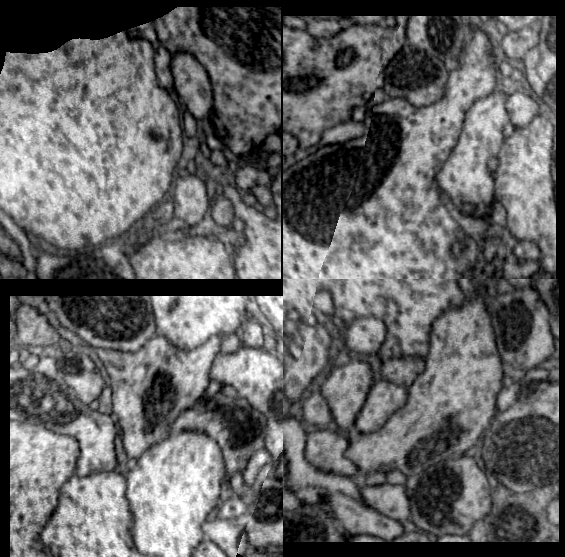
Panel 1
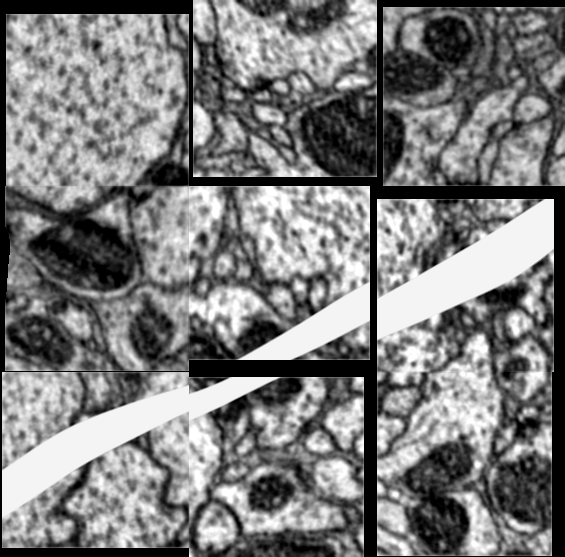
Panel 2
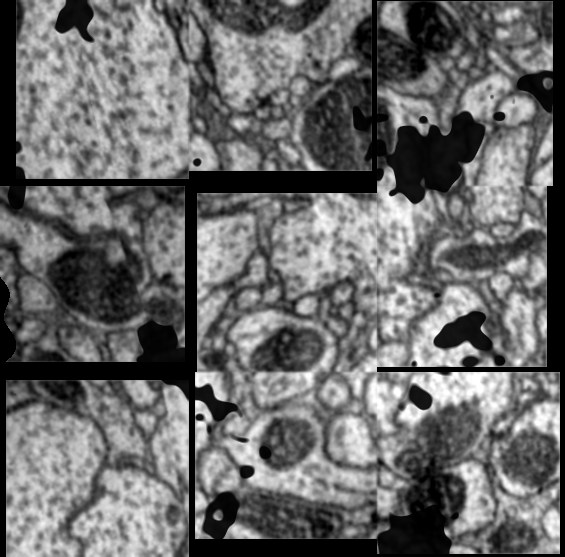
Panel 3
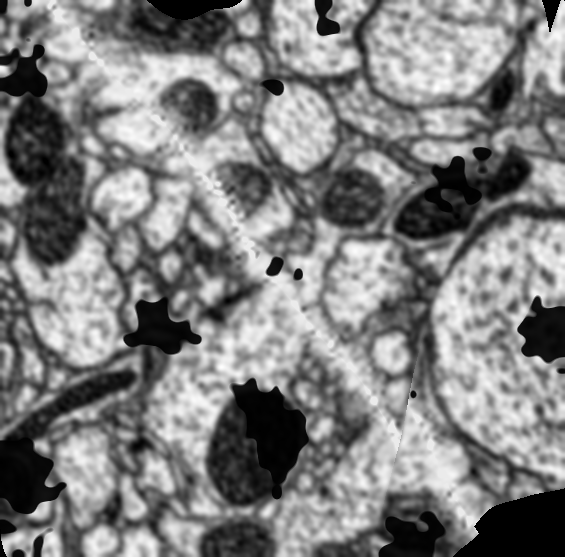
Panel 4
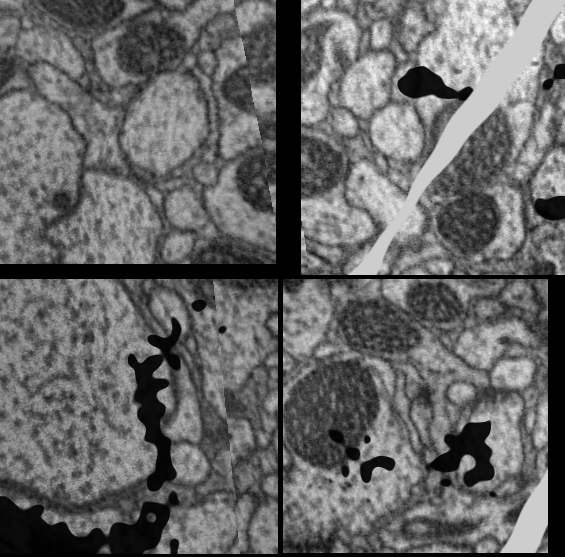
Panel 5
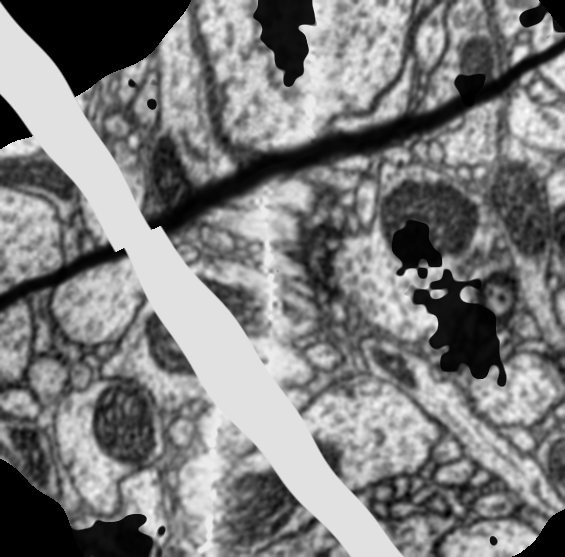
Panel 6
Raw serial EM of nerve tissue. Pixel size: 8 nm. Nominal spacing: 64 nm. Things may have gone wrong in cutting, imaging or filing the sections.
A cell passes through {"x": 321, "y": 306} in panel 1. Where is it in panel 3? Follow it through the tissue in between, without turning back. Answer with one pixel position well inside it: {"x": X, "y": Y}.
{"x": 342, "y": 293}

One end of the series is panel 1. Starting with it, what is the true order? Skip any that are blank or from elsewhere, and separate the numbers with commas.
1, 2, 3, 4, 5, 6

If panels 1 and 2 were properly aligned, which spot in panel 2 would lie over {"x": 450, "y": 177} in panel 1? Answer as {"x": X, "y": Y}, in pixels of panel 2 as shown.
{"x": 448, "y": 166}

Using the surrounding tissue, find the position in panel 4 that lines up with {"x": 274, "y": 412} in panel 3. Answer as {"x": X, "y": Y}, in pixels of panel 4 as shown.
{"x": 214, "y": 121}

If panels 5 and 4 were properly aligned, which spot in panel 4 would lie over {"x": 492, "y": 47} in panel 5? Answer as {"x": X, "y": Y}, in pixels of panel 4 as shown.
{"x": 61, "y": 325}

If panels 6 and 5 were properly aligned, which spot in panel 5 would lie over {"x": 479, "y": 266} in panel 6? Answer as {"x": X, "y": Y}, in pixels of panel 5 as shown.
{"x": 391, "y": 396}

